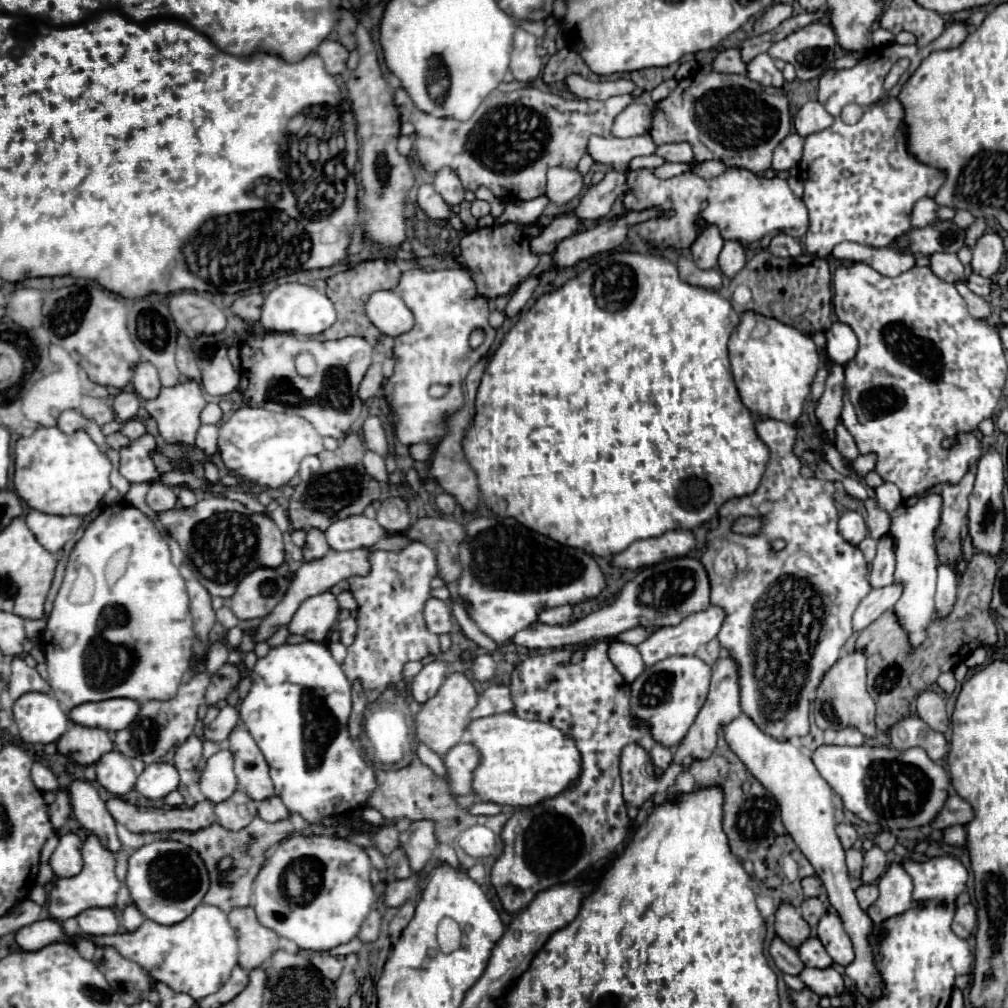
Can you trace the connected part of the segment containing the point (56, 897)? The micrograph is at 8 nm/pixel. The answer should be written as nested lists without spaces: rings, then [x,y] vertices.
[[[89,834],[83,842],[83,870],[73,878],[59,878],[49,892],[49,914],[55,920],[67,920],[87,908],[113,908],[121,882],[115,874],[117,856],[105,848],[95,834]]]

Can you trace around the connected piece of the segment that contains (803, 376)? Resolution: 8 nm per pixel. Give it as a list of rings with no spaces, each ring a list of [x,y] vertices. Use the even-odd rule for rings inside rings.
[[[747,310],[741,316],[741,324],[731,334],[729,358],[741,400],[751,412],[785,424],[799,420],[819,368],[819,354],[811,336],[777,318]],[[759,328],[767,328],[767,332],[761,334]]]

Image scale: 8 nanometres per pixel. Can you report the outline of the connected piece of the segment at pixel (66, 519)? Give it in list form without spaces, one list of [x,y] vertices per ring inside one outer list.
[[[31,510],[27,516],[27,526],[39,540],[39,544],[51,554],[59,552],[67,540],[71,540],[81,524],[79,516],[51,516]]]

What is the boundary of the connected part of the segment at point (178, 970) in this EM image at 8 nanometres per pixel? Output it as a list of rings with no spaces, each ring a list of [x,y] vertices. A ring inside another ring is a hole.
[[[199,904],[191,916],[173,926],[145,920],[135,932],[87,938],[91,938],[95,946],[113,946],[123,958],[137,962],[153,980],[167,984],[175,992],[185,992],[195,1000],[215,994],[237,966],[237,934],[227,914],[209,904]]]

